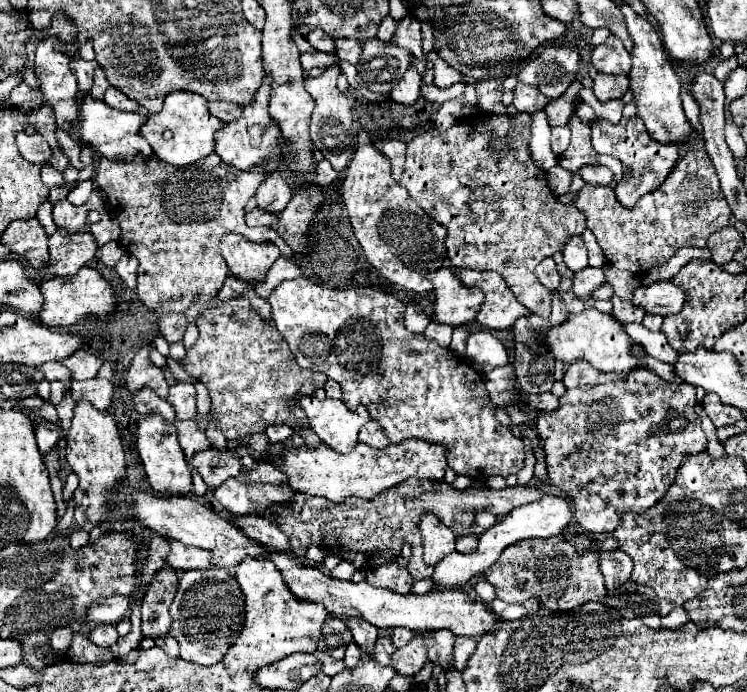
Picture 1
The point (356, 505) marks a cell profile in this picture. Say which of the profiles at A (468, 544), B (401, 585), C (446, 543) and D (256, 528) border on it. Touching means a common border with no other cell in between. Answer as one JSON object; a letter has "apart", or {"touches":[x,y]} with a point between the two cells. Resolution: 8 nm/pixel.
{"A":{"touches":[463,535]},"B":{"touches":[380,565]},"C":{"touches":[440,521]},"D":{"touches":[282,531]}}

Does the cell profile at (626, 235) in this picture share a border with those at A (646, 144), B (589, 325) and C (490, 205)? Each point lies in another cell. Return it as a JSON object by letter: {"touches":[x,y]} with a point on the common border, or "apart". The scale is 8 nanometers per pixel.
{"A":{"touches":[644,194]},"B":"apart","C":{"touches":[582,213]}}

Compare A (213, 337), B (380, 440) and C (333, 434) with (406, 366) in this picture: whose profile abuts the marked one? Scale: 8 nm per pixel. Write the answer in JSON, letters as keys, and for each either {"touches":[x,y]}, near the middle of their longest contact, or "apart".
{"A":{"touches":[296,358]},"B":{"touches":[381,429]},"C":{"touches":[356,408]}}

